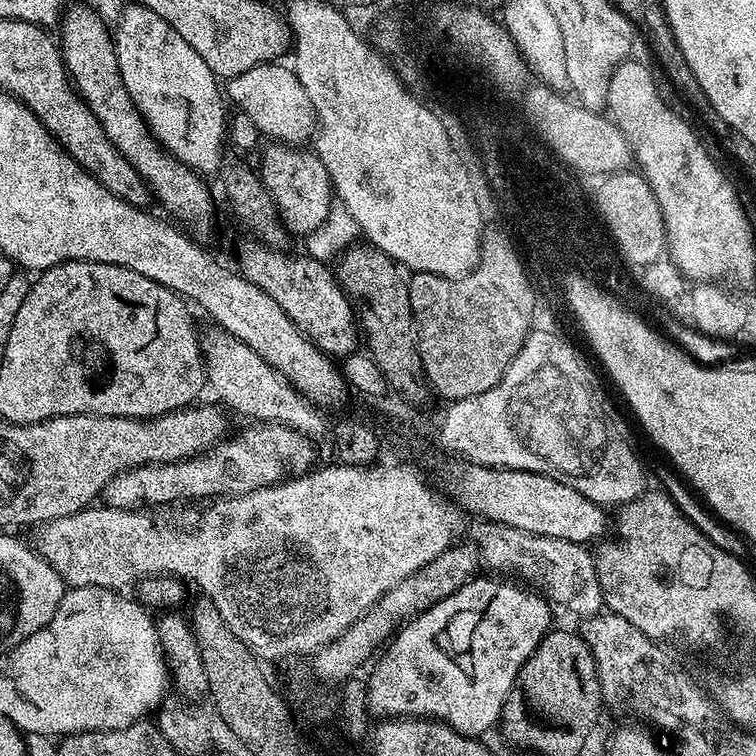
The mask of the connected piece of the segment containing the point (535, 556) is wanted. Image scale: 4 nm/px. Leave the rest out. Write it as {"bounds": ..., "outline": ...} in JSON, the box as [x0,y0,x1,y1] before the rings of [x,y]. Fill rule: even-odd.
{"bounds":[474,522,604,618],"outline":[[[484,522],[481,525],[480,533],[474,540],[484,568],[493,568],[488,570],[496,574],[521,576],[516,578],[543,593],[557,609],[565,608],[579,618],[596,616],[602,612],[604,595],[602,586],[598,586],[598,570],[594,570],[594,555],[585,545],[514,530],[505,524]]]}

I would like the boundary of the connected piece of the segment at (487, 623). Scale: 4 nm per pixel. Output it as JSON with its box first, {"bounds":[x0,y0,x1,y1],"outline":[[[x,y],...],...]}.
{"bounds":[366,574,553,737],"outline":[[[480,574],[466,581],[449,597],[442,598],[437,604],[430,605],[421,614],[409,619],[387,641],[384,649],[388,649],[381,654],[380,661],[373,666],[366,680],[367,688],[372,691],[375,710],[400,712],[406,718],[427,718],[448,724],[464,736],[482,737],[482,730],[496,716],[504,693],[512,691],[515,686],[526,658],[534,654],[536,647],[543,642],[544,635],[553,627],[553,609],[539,591],[521,586],[508,578],[488,576]]]}

